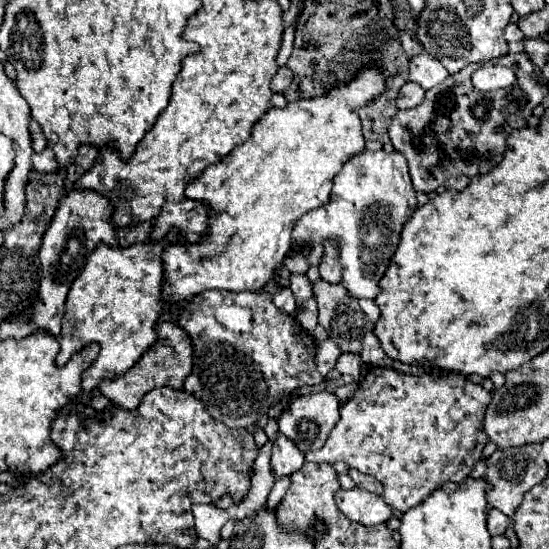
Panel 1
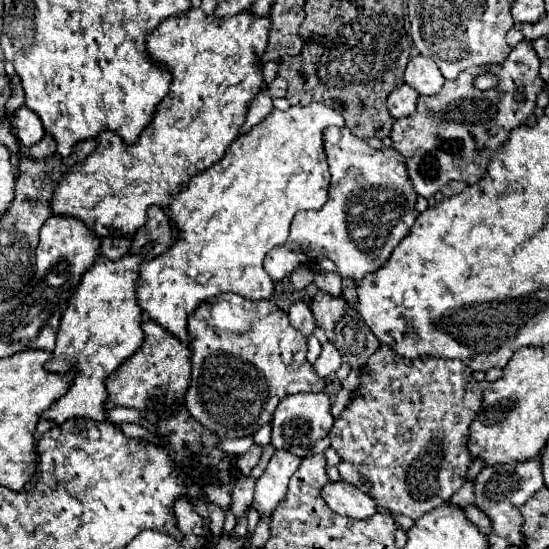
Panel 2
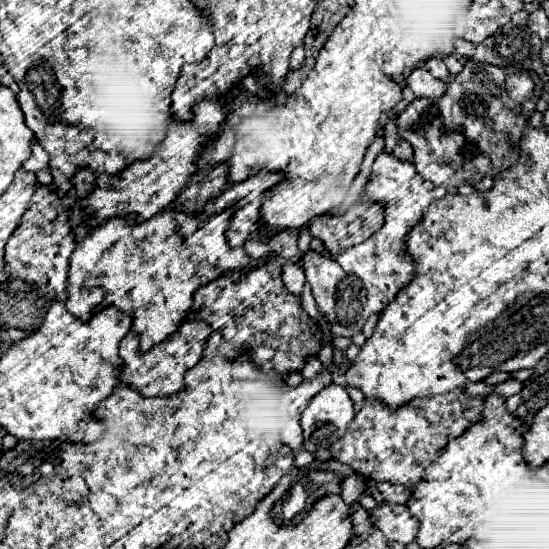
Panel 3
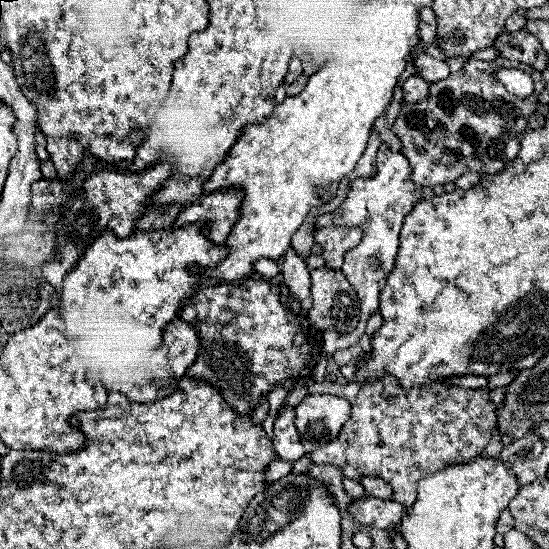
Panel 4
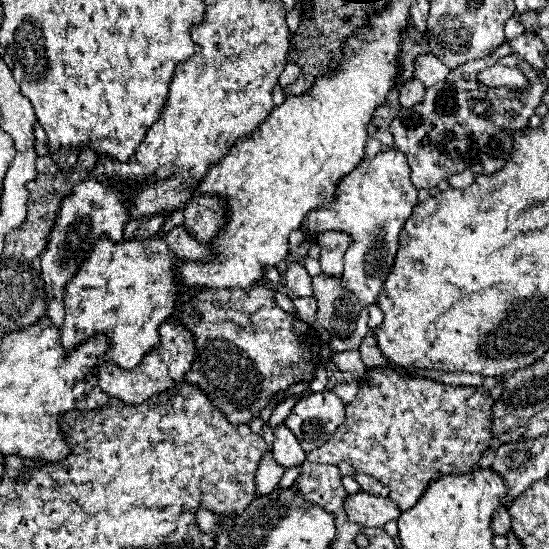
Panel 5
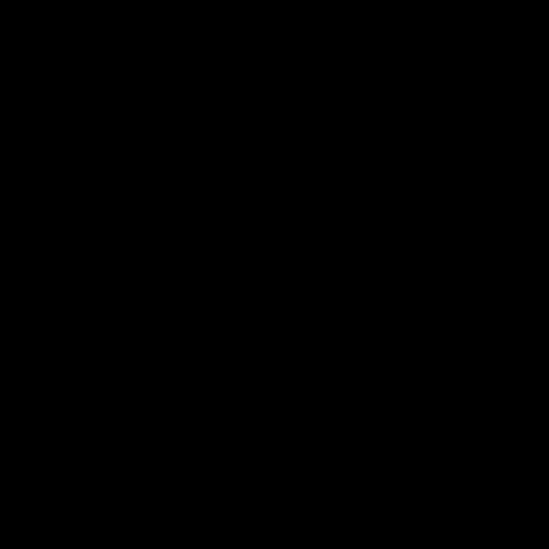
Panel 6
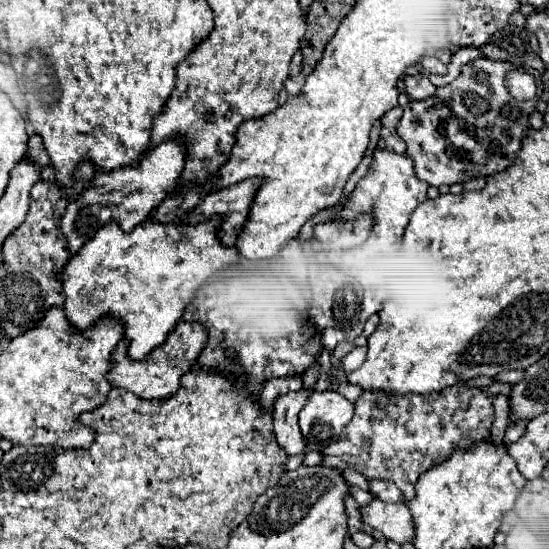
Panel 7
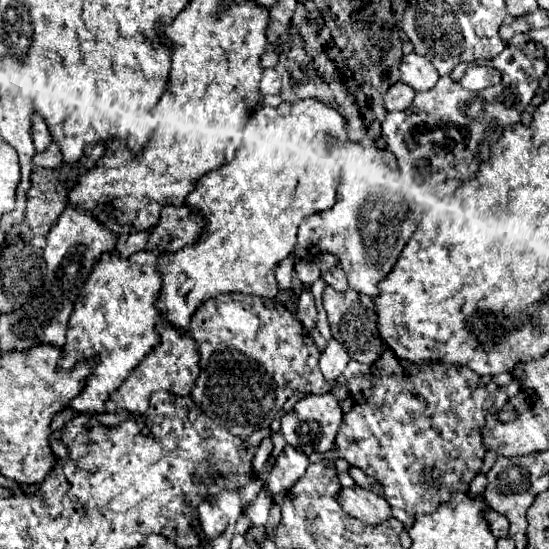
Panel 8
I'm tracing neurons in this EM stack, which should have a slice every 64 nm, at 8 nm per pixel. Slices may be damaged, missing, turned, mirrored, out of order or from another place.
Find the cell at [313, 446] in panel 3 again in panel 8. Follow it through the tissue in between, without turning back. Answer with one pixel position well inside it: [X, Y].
[311, 427]

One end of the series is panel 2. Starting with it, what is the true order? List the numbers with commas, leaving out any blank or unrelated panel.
2, 8, 1, 5, 4, 7, 3

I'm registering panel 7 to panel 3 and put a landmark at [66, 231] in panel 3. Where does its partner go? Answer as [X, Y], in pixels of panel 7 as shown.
[66, 231]

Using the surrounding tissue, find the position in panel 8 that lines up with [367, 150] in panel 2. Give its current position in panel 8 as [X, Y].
[359, 152]

